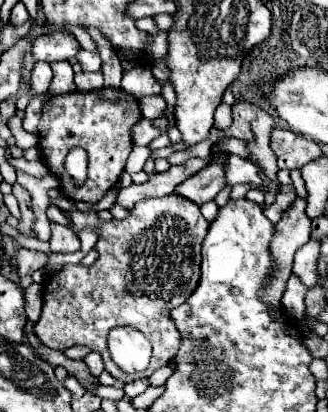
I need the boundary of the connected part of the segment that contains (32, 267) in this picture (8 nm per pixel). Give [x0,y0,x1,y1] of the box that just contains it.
[16,249,48,275]

